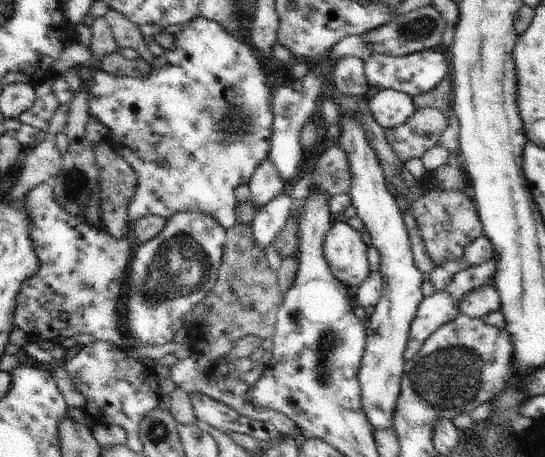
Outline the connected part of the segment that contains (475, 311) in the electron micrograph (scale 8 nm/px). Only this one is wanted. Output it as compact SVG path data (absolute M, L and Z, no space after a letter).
M495 286L472 289L459 302L460 314L482 319L490 313L500 311L501 300Z

